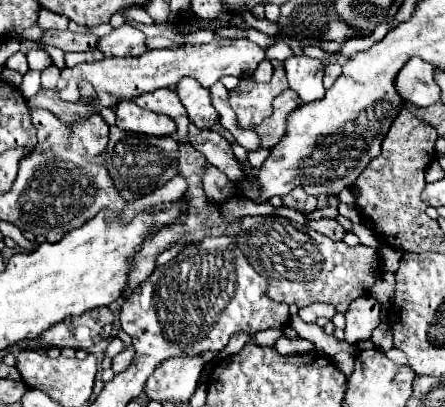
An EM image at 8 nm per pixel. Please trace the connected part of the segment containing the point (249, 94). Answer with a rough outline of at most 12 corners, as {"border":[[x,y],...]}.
{"border":[[283,65],[265,85],[241,79],[229,93],[237,121],[253,129],[287,89]]}

